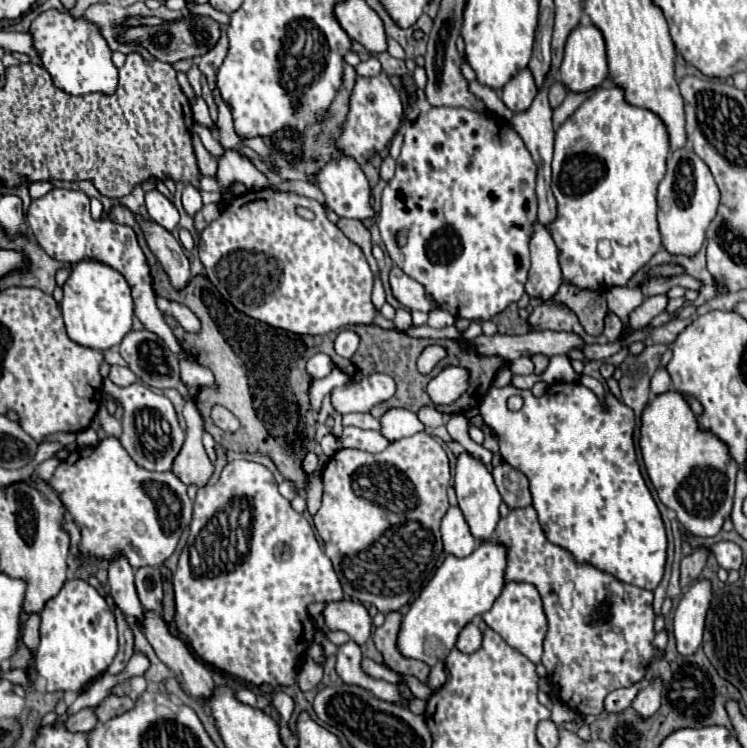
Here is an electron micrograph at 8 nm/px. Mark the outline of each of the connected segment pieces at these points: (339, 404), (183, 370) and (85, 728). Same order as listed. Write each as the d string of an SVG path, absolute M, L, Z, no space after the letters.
M370 374L360 382L332 390L332 404L340 414L370 412L372 406L392 398L396 384L388 374Z
M184 352L178 354L178 362L180 362L180 380L186 386L214 386L214 376L210 374L210 370L192 362Z
M82 708L80 712L72 714L66 720L66 728L74 732L90 732L92 728L96 728L96 724L98 724L98 718L94 714L94 708Z

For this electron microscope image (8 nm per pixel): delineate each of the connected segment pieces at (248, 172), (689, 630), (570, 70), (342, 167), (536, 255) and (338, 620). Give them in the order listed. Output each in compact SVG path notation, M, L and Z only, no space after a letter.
M224 150L218 158L218 172L216 176L202 176L200 190L224 190L230 182L242 182L248 190L262 190L268 188L268 178L254 164L238 154L236 150Z
M696 580L674 610L674 636L680 654L694 654L702 644L704 620L712 598L710 580Z
M578 24L566 40L560 82L572 92L582 92L602 84L606 74L608 62L602 32L594 24Z
M338 152L338 158L330 158L318 172L316 172L316 184L322 190L326 204L340 216L340 218L374 218L376 212L370 206L370 184L368 178L364 174L364 170L360 168L360 164L346 156L344 152Z
M534 222L534 232L530 236L530 272L526 280L526 292L530 298L552 300L562 284L562 270L558 264L558 248L550 236L550 230Z
M352 600L326 602L322 614L324 614L324 624L328 630L332 632L342 630L350 634L350 638L358 646L362 646L370 638L372 618L360 602L352 602Z

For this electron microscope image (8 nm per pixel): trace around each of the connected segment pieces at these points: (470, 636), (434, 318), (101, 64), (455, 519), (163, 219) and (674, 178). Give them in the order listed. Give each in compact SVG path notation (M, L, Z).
M468 622L456 640L456 648L464 654L472 654L474 650L478 650L478 646L482 644L482 632L478 630L478 626L474 622Z
M432 310L430 312L430 318L428 318L428 326L430 328L446 328L446 326L452 326L456 322L456 318L450 314L450 312L446 312L446 310Z
M52 8L32 20L28 34L32 36L32 46L38 52L42 66L48 70L54 86L62 92L80 96L90 92L112 94L116 90L118 70L112 62L112 50L106 38L100 34L100 28L90 20Z
M458 506L448 508L448 512L442 518L440 532L442 532L442 540L444 540L444 552L454 554L458 558L470 554L478 544Z
M156 188L146 192L146 208L148 208L148 216L154 218L166 230L174 230L178 226L176 206L170 202L170 198L160 194Z
M690 144L684 148L672 150L666 160L666 176L658 186L658 224L662 234L662 244L670 254L686 254L694 256L704 238L706 230L718 208L718 186L706 162L694 152Z

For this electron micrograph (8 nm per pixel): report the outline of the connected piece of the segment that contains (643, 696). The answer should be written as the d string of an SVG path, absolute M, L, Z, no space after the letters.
M654 678L634 698L634 702L632 702L634 710L638 710L638 714L642 714L644 718L646 718L646 714L654 714L660 708L660 694L662 694L662 680Z

